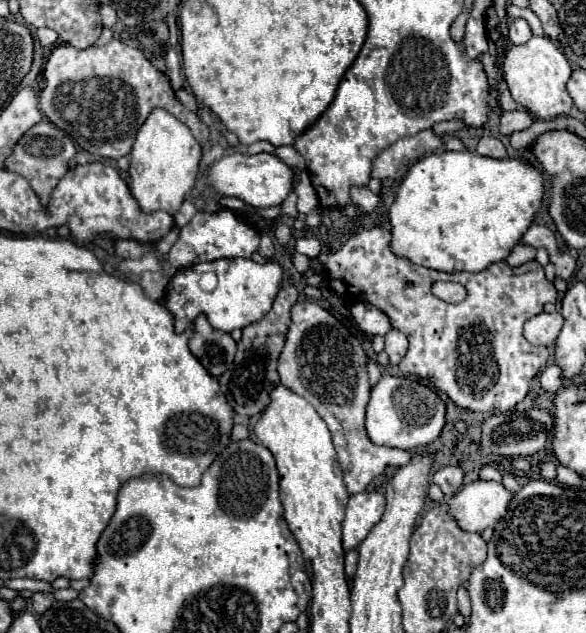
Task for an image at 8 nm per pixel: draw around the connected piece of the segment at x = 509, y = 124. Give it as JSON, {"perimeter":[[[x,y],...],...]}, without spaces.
{"perimeter":[[[505,111],[501,115],[499,131],[501,135],[511,135],[515,131],[523,131],[533,123],[533,117],[527,111]]]}

